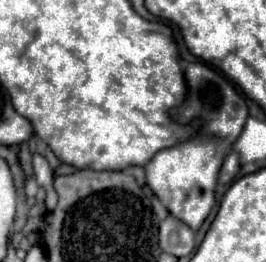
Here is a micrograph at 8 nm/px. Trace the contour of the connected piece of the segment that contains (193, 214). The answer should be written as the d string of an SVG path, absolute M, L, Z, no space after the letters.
M190 63L184 71L186 75L186 105L172 111L178 123L190 123L196 117L202 117L204 123L194 139L186 143L178 143L170 149L158 151L146 169L146 183L154 191L154 195L162 201L162 205L180 221L184 221L194 231L202 225L214 205L214 189L218 171L222 167L224 155L230 151L248 117L248 107L242 95L234 89L234 85L214 67L206 63Z

